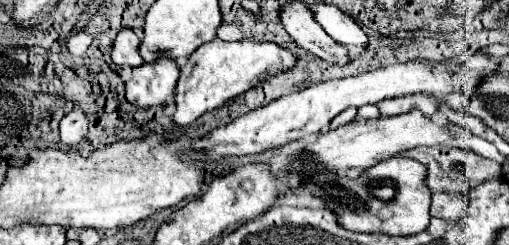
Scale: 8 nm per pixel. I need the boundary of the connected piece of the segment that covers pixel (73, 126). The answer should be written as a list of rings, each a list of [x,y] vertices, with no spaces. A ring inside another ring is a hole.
[[[74,106],[74,110],[60,120],[60,142],[72,148],[86,138],[86,132],[88,132],[88,118],[78,106]]]

